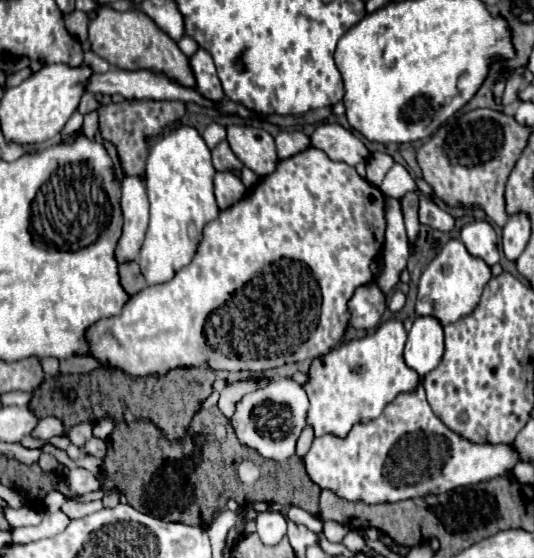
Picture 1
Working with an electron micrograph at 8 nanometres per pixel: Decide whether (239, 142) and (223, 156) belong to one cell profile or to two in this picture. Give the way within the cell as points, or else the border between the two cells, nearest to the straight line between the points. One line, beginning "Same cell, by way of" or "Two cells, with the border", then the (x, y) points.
Two cells, with the border (227, 139), (228, 144), (232, 149), (232, 152), (234, 152), (234, 154), (238, 157), (238, 160), (240, 160), (240, 162), (243, 164), (243, 167)

